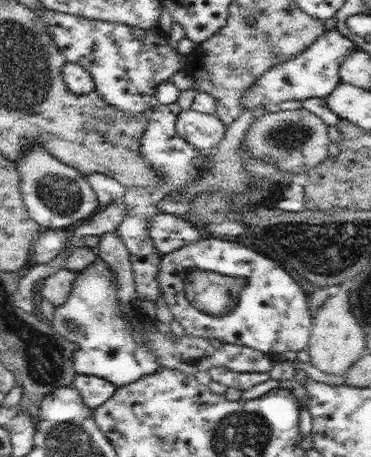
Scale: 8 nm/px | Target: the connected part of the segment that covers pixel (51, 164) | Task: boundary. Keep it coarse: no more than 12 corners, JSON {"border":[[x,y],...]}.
{"border":[[43,144],[17,160],[29,216],[63,229],[97,211],[86,175]]}

